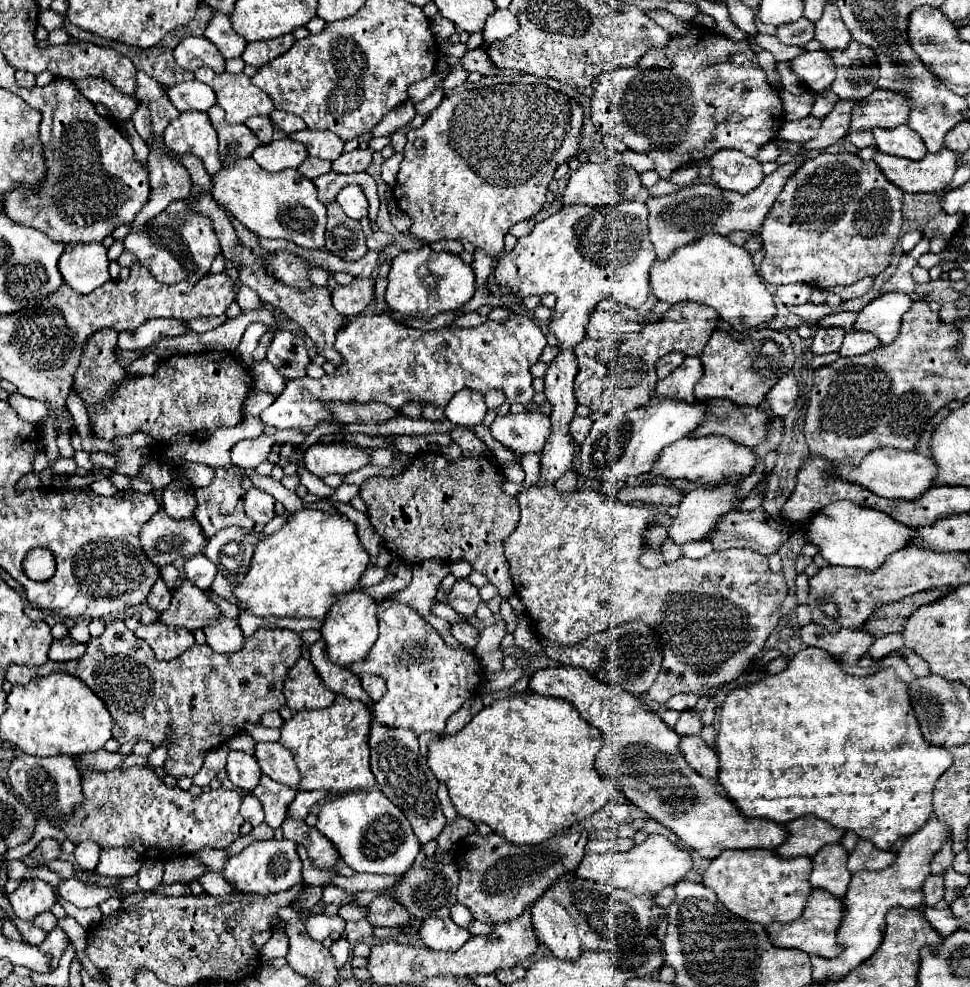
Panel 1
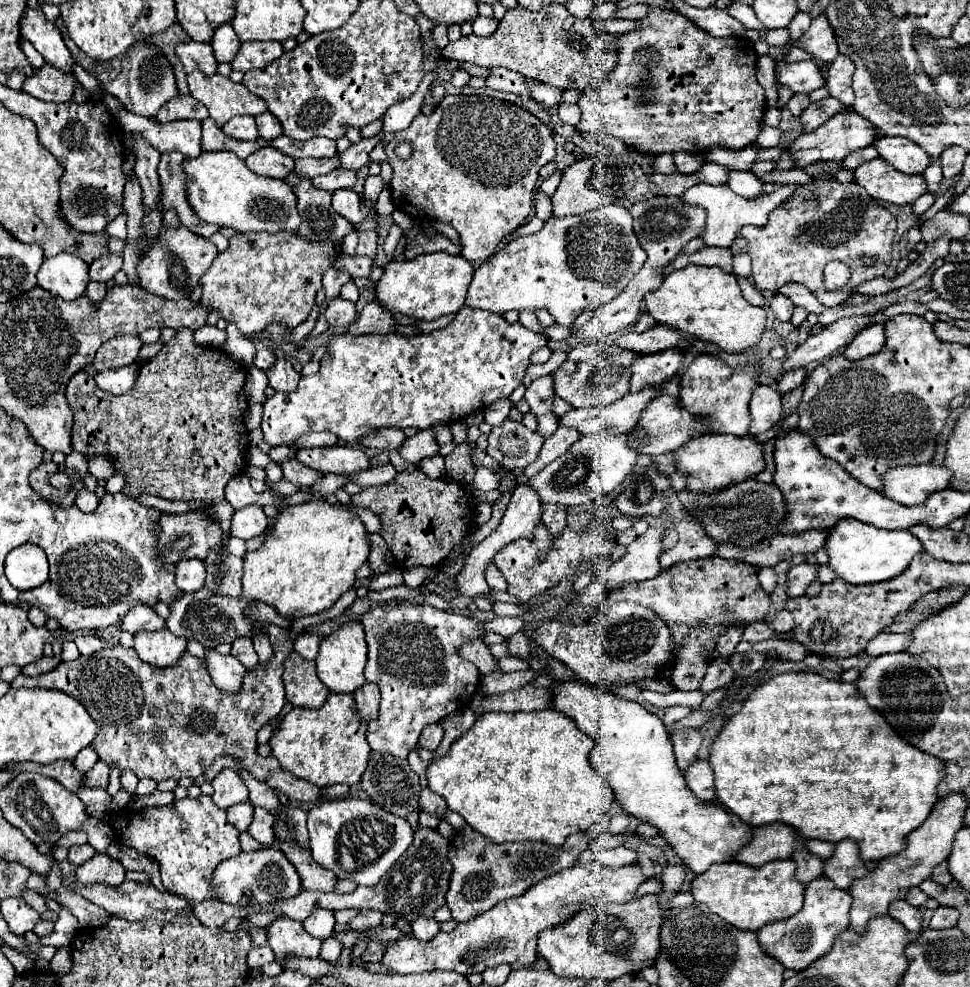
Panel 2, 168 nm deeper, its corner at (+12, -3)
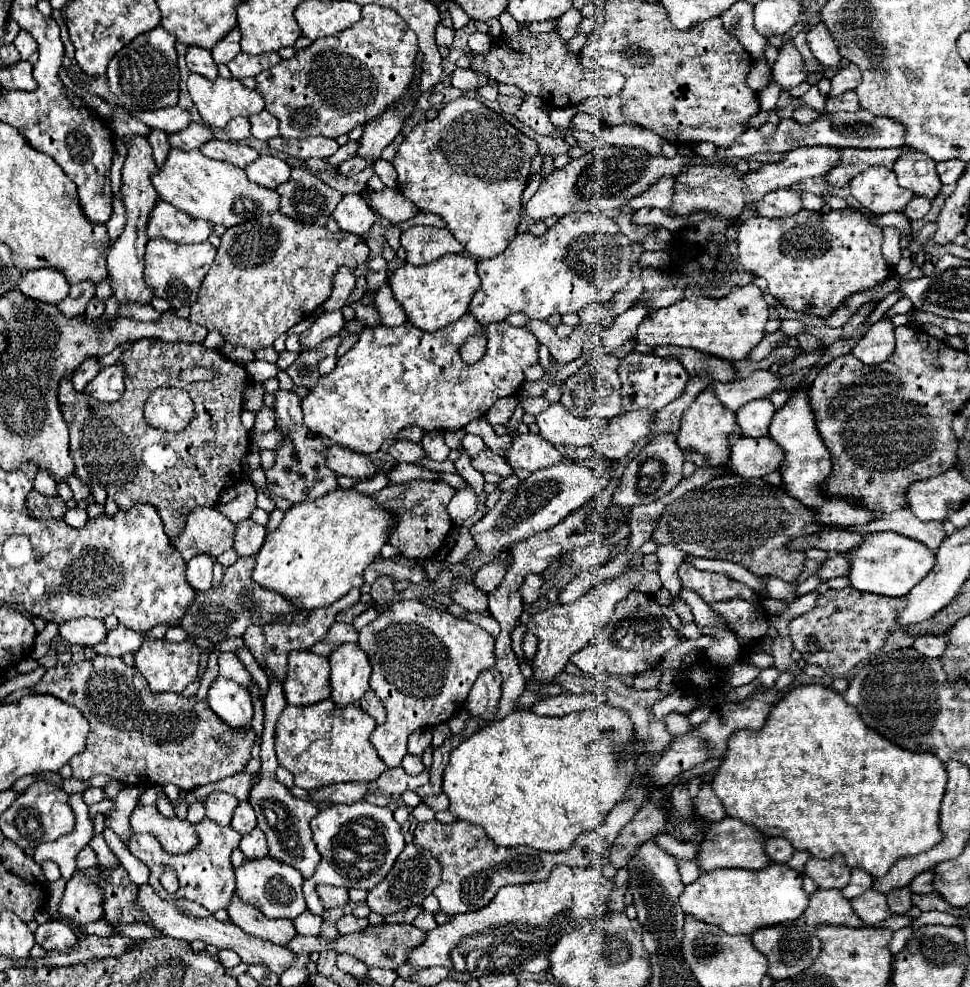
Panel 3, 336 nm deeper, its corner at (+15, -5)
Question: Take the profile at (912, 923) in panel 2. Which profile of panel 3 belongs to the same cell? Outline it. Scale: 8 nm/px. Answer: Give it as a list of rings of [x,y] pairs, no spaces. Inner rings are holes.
[[[873,889],[851,899],[851,907],[857,913],[857,917],[861,917],[861,921],[871,927],[885,921],[891,915],[887,907],[887,897],[881,893],[873,893]]]

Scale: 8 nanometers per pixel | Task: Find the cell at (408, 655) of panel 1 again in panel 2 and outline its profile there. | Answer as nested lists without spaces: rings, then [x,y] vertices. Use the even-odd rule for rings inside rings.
[[[410,601],[376,605],[362,615],[362,625],[368,643],[364,677],[376,683],[382,693],[378,719],[368,721],[366,739],[374,751],[404,759],[416,749],[426,725],[458,711],[476,693],[480,671],[458,655],[458,647],[472,637],[482,637],[482,631],[472,617]]]

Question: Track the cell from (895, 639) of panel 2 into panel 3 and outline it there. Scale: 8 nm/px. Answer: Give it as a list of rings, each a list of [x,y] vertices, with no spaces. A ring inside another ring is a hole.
[[[923,635],[923,637],[917,637],[915,639],[915,645],[913,647],[921,655],[941,657],[941,653],[945,651],[945,645],[947,645],[947,637],[945,635]]]

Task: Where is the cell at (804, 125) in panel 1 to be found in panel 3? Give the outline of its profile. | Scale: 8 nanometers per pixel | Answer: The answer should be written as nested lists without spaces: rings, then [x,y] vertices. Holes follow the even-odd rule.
[[[841,93],[841,97],[829,97],[827,99],[827,113],[837,113],[837,111],[859,111],[861,105],[857,101],[857,93]]]

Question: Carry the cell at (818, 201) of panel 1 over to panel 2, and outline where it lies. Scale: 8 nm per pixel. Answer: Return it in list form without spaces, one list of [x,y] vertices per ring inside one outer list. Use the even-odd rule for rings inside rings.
[[[822,171],[810,183],[798,185],[796,191],[768,215],[764,227],[748,225],[740,231],[740,235],[748,239],[756,289],[778,291],[790,281],[802,283],[814,291],[826,307],[836,307],[848,299],[854,287],[886,273],[892,261],[894,233],[896,217],[886,207],[878,205],[856,181],[840,183],[828,171]],[[862,257],[874,257],[874,263],[866,265]],[[836,259],[850,267],[852,277],[844,289],[826,291],[822,271],[826,263]]]

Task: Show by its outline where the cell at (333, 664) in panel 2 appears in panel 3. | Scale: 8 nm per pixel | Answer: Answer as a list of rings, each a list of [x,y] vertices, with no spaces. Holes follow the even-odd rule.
[[[357,643],[341,645],[329,657],[331,663],[331,699],[337,707],[357,703],[369,691],[371,663]]]

